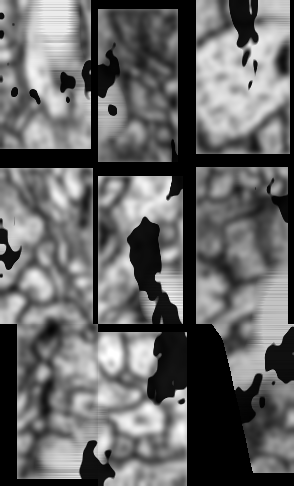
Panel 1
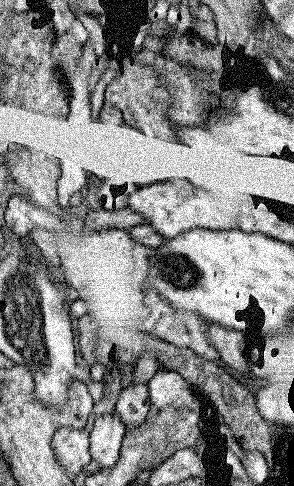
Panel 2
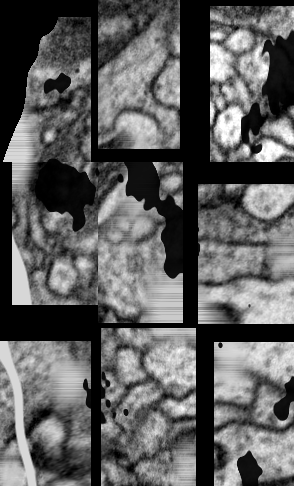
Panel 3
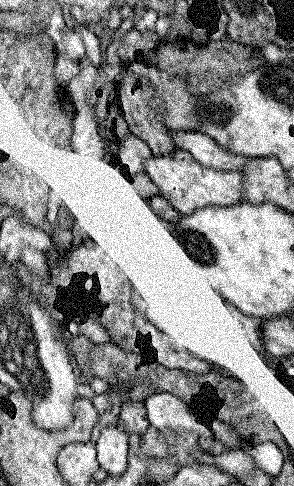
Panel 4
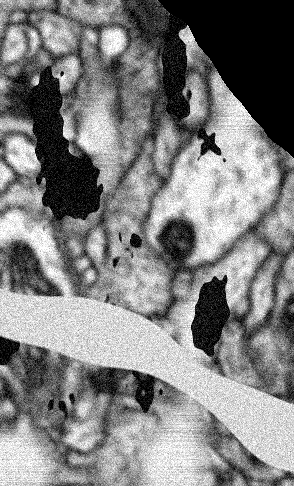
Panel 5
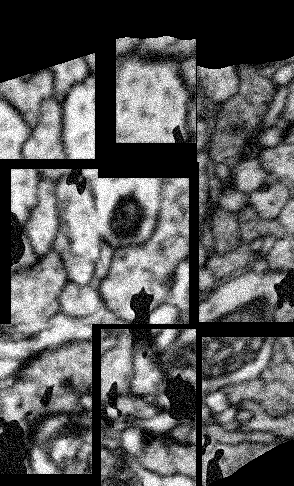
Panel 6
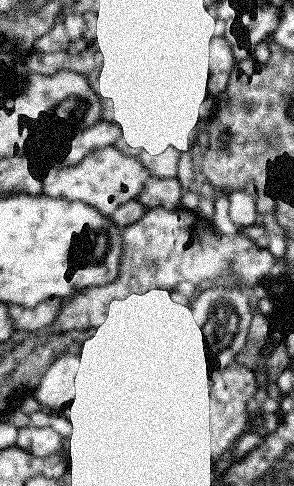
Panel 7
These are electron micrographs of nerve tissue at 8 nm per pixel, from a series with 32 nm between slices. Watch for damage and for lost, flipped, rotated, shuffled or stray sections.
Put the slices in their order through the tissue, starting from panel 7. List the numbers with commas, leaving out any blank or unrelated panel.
7, 3, 5, 4, 2, 6, 1

